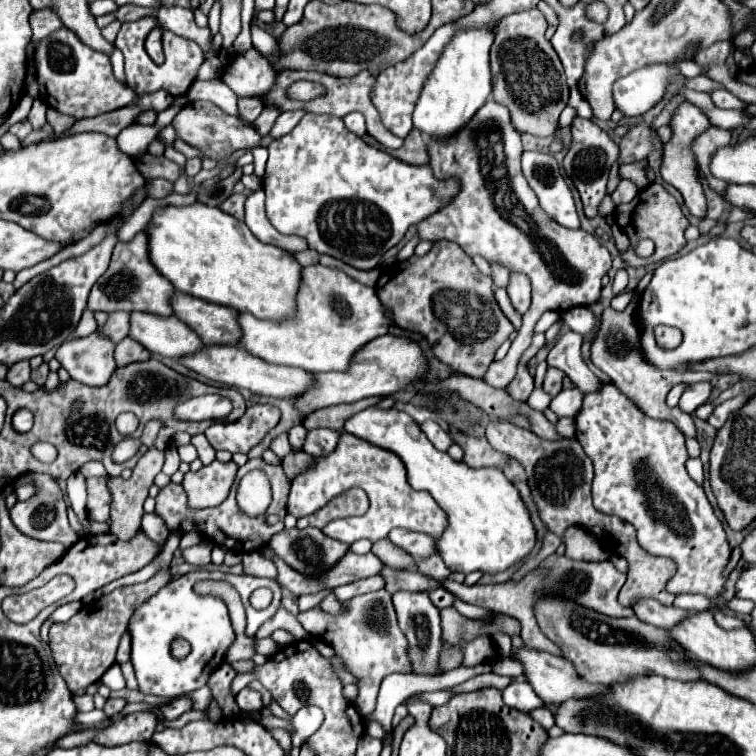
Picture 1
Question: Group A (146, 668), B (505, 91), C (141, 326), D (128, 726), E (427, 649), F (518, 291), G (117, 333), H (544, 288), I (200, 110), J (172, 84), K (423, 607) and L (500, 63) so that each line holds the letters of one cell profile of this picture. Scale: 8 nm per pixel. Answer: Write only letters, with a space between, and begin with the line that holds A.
A
B L
C
D
E K
F
G
H
I
J

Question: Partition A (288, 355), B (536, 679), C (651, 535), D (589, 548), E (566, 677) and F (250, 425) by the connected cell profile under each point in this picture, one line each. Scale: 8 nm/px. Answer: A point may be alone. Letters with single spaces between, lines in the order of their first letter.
A
B E
C
D
F

